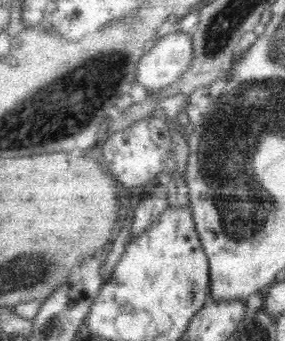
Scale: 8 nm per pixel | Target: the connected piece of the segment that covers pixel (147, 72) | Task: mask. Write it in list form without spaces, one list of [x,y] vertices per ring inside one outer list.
[[[169,32],[146,51],[141,57],[135,80],[147,91],[156,92],[163,86],[174,82],[188,67],[193,59],[192,32]]]

